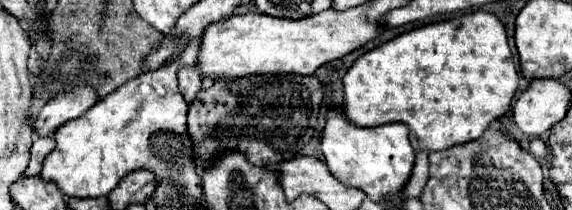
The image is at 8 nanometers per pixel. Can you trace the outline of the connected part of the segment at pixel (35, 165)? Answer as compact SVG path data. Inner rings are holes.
M36 137L34 139L34 145L30 149L30 163L24 171L24 175L38 175L40 169L42 169L42 161L44 157L54 149L54 137L48 137L48 139L42 139L42 137Z

